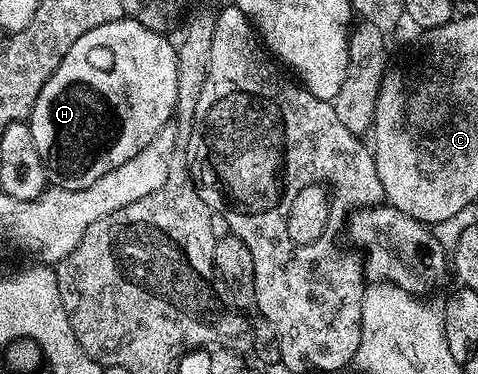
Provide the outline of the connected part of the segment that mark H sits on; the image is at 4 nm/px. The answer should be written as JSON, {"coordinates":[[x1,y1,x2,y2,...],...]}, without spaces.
{"coordinates":[[125,16,116,18,112,22,107,22,101,26,90,28,90,32,86,32,82,36,78,36,78,40,74,40,74,44,66,52,66,56,62,56,62,60,46,80,46,84,42,84,36,102,32,106,32,112,26,119,28,131,34,140,34,148,42,160,52,186,60,186,64,190,86,188,90,184,94,184,94,180,98,180,98,176,106,176,106,172,126,164,126,160,138,156,138,152,147,150,148,145,156,141,158,135,163,131,160,129,167,124,168,117,171,116,172,109,175,108,176,102,178,103,180,98,180,77,177,75,176,46,172,42,171,44,168,43,164,38,167,37,161,31,146,28,132,18]]}

